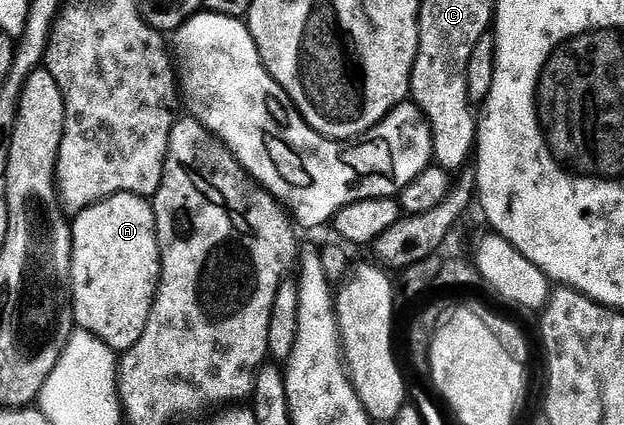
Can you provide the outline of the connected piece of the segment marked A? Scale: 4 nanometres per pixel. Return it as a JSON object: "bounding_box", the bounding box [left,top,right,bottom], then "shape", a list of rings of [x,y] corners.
{"bounding_box":[71,192,161,354],"shape":[[[121,192],[118,196],[108,196],[97,204],[92,204],[87,210],[76,213],[73,225],[73,265],[71,266],[71,283],[73,286],[73,318],[76,327],[83,332],[95,334],[95,338],[103,341],[108,348],[118,354],[128,352],[143,334],[147,326],[147,318],[153,309],[153,300],[157,296],[157,284],[161,280],[161,251],[157,245],[157,220],[153,216],[152,203],[146,197],[133,196],[129,192]]]}

